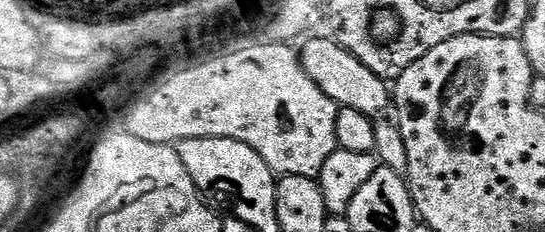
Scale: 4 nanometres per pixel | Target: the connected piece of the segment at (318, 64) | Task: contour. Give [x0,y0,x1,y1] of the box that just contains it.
[300,37,392,115]

